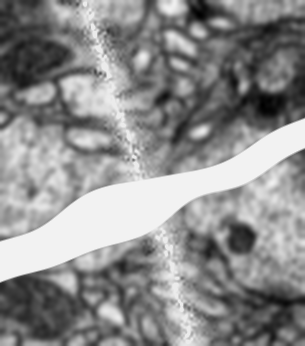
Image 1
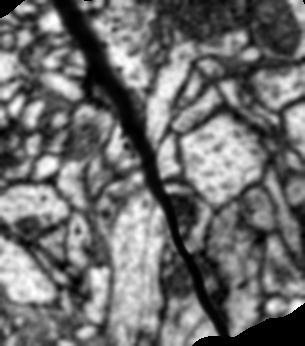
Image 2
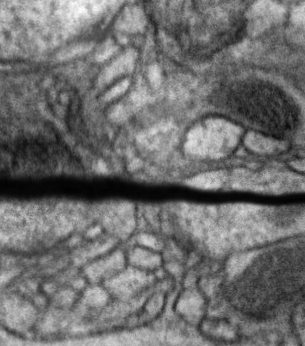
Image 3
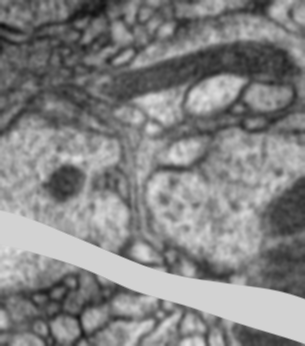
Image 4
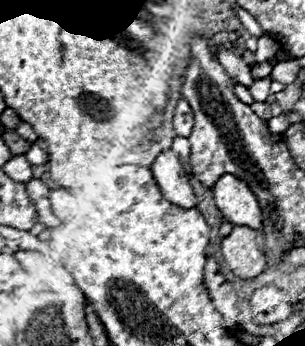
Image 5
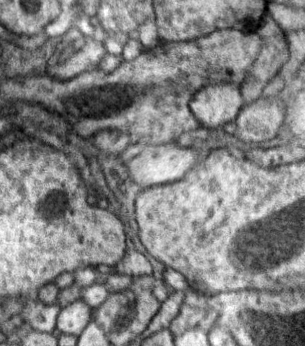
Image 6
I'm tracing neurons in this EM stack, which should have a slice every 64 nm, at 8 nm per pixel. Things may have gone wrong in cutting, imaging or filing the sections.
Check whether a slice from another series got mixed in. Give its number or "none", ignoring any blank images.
2

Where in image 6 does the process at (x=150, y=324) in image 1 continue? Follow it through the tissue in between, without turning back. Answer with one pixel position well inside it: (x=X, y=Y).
(x=159, y=345)

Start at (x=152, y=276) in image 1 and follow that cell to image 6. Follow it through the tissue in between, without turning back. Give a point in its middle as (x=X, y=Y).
(x=135, y=265)

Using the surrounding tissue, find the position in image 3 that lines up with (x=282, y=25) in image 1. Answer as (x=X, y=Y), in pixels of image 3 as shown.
(x=20, y=65)

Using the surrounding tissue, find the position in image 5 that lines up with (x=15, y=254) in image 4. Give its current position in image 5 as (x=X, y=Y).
(x=44, y=76)

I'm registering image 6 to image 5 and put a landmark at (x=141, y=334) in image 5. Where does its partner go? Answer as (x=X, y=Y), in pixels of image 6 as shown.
(x=295, y=241)

